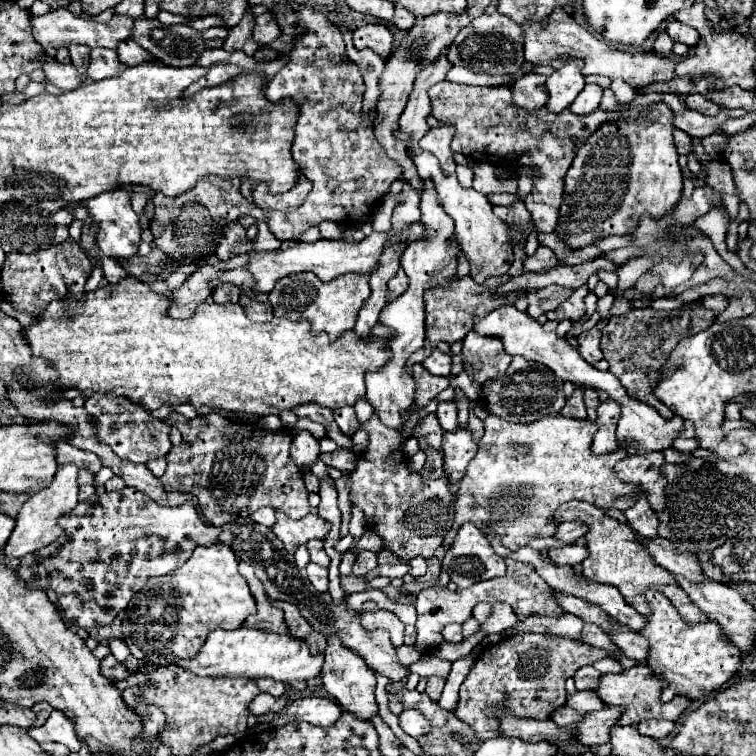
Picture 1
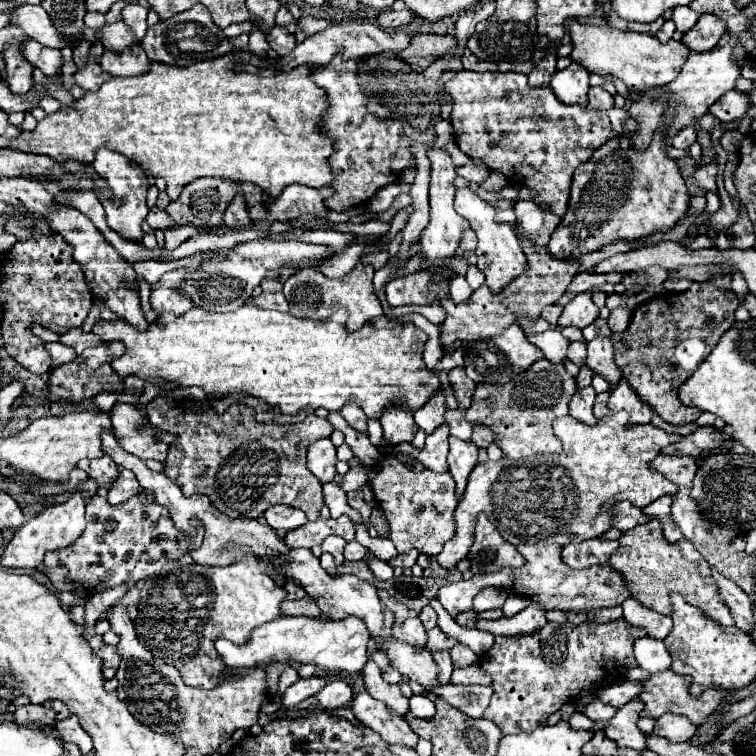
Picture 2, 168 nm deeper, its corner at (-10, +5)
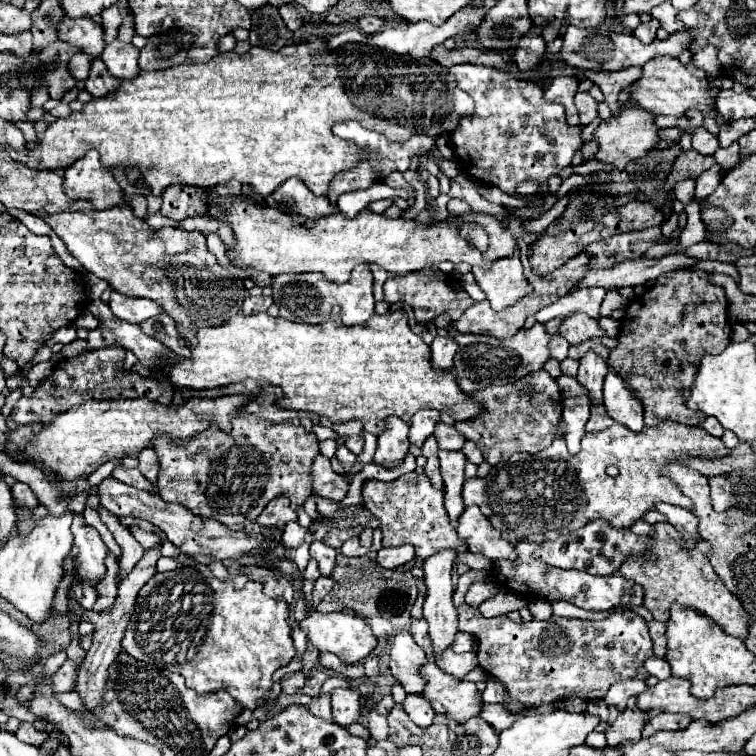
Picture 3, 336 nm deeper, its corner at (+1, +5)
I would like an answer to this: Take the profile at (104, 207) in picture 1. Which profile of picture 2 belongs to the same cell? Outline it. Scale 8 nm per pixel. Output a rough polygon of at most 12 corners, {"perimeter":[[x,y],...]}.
{"perimeter":[[99,149],[91,167],[121,207],[103,201],[109,227],[141,241],[145,173],[123,155]]}

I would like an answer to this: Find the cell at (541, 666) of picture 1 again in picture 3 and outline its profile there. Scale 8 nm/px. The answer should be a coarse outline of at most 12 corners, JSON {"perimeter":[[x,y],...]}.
{"perimeter":[[554,615],[486,619],[458,631],[478,667],[526,709],[602,699],[648,677],[646,621]]}

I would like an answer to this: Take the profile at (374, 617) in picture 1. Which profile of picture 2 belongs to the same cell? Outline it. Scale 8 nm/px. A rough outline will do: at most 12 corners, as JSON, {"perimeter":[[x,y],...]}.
{"perimeter":[[419,617],[393,625],[393,637],[425,649],[427,631]]}

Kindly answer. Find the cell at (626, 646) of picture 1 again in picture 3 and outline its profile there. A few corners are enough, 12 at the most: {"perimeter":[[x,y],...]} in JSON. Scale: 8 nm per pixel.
{"perimeter":[[654,657],[644,659],[644,669],[658,679],[670,677],[668,661]]}

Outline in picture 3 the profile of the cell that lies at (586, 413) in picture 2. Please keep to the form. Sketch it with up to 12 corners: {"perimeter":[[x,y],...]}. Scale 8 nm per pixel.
{"perimeter":[[590,397],[562,401],[568,451],[580,451],[584,425],[590,417]]}

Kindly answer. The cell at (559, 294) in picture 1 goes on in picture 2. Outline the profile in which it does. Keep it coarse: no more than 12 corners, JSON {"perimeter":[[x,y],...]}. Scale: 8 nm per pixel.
{"perimeter":[[594,268],[571,281],[563,297],[573,299],[603,283],[621,283],[627,271],[597,273]]}

